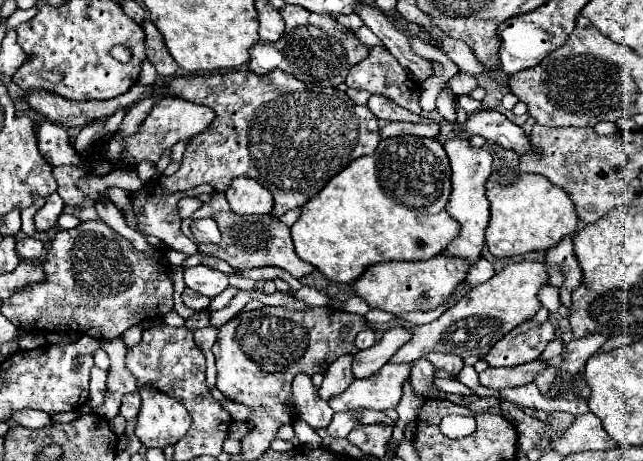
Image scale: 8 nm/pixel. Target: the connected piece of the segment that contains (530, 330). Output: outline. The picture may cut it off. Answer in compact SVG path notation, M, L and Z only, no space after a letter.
M525 321L513 333L507 333L493 349L485 355L485 361L491 367L515 367L539 359L547 343L555 339L555 327L537 321Z

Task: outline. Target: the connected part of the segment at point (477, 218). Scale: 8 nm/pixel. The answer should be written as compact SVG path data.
M453 137L449 141L445 141L445 151L451 163L451 183L453 183L453 193L447 205L447 211L459 221L461 225L461 233L459 237L443 251L447 255L455 255L455 257L465 257L471 263L475 263L481 255L483 243L485 243L485 229L487 229L487 221L489 221L489 201L485 197L485 181L491 175L491 163L493 157L487 149L477 149L471 147L469 141L465 137Z

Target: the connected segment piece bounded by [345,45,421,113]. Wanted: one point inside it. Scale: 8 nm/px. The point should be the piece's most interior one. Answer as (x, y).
(380, 73)

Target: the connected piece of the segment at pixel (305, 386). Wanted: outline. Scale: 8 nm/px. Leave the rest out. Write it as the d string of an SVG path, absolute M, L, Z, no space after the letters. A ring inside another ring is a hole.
M299 375L293 379L293 403L299 417L313 427L327 427L333 411L327 401L321 399L319 389L313 385L309 375Z

